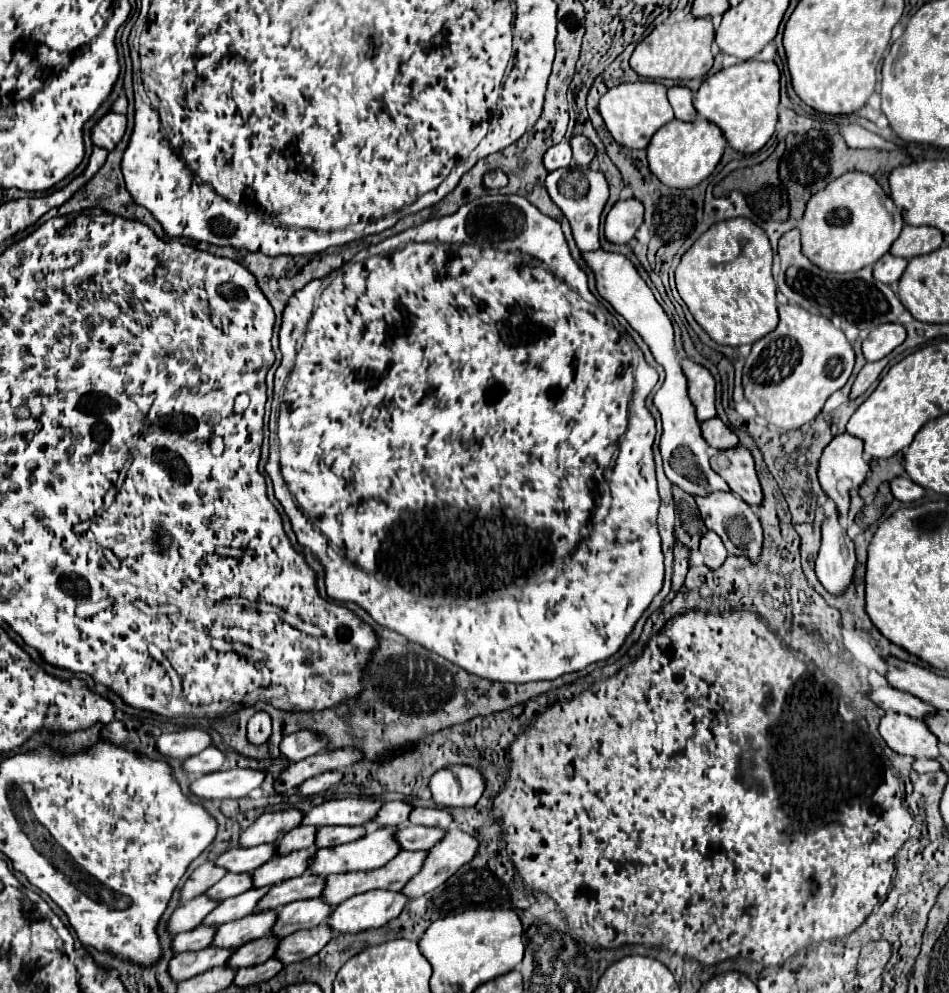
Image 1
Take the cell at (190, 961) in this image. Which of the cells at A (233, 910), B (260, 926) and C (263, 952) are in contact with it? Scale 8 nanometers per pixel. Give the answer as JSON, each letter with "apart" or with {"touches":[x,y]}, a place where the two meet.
{"A":"apart","B":{"touches":[223,947]},"C":{"touches":[231,956]}}

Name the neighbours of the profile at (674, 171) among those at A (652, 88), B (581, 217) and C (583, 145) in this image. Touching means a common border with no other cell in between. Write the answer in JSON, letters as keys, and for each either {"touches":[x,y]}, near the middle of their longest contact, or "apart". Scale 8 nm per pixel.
{"A":{"touches":[657,130]},"B":"apart","C":"apart"}

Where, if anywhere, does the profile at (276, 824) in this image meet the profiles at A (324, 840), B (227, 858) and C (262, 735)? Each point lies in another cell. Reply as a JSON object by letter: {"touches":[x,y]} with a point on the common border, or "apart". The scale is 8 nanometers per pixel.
{"A":"apart","B":{"touches":[257,845]},"C":"apart"}

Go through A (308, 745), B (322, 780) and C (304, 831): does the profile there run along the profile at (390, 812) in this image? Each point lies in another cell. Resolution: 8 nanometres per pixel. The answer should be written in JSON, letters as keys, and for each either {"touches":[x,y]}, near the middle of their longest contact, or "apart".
{"A":"apart","B":"apart","C":"apart"}

